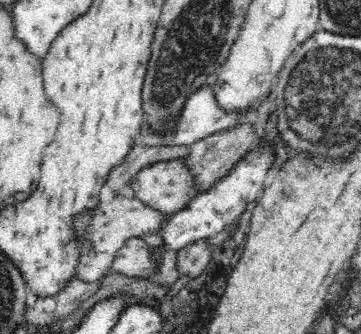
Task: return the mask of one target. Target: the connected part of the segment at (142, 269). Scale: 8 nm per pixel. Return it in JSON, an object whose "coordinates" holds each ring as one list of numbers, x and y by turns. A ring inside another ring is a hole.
{"coordinates":[[141,237,129,238,116,254,113,268,127,277,159,278,163,273,163,254]]}

